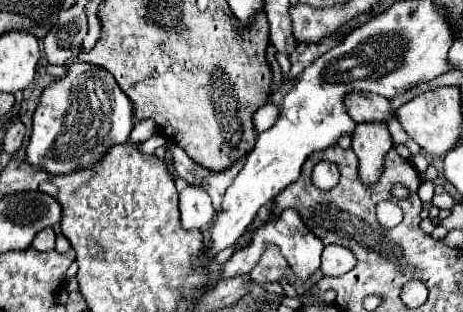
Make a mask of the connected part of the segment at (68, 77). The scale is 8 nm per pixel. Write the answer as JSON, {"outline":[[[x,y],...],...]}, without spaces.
{"outline":[[[70,61],[62,79],[48,85],[32,117],[26,159],[32,167],[60,175],[88,169],[116,143],[126,143],[134,127],[134,107],[114,77],[100,65]]]}

